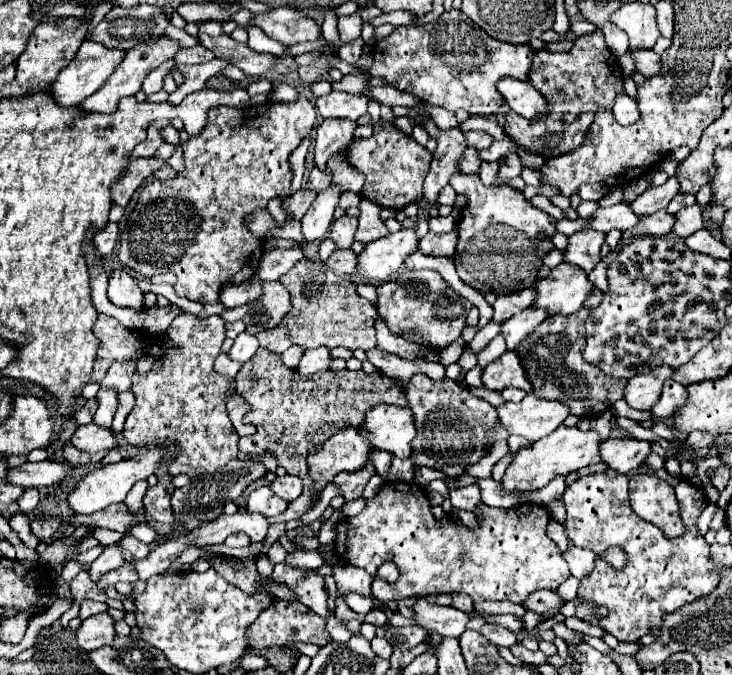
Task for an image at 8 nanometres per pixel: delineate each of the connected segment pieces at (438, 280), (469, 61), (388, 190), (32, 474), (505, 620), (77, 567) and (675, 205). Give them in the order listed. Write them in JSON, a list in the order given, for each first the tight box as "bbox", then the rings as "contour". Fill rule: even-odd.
[{"bbox":[378,269,472,349],"contour":[[[402,269],[400,275],[402,279],[396,279],[396,281],[392,279],[378,285],[378,311],[386,319],[390,331],[398,335],[398,329],[408,331],[416,327],[424,337],[424,345],[432,345],[436,349],[444,349],[452,341],[456,341],[466,325],[466,315],[472,303],[468,303],[458,293],[454,293],[436,271]],[[454,303],[460,303],[460,307],[454,307]]]},{"bbox":[372,11,536,117],"contour":[[[446,11],[436,21],[426,25],[396,27],[386,39],[372,47],[374,63],[372,77],[384,77],[392,87],[414,93],[432,105],[450,111],[464,109],[470,115],[488,117],[498,113],[504,97],[496,89],[502,77],[516,77],[528,81],[536,49],[526,45],[510,45],[490,37],[476,27],[462,11]]]},{"bbox":[348,121,432,209],"contour":[[[378,121],[374,125],[374,135],[368,139],[354,141],[348,147],[348,163],[364,173],[366,183],[362,187],[362,197],[388,209],[404,209],[410,203],[422,199],[424,177],[430,169],[432,153],[414,141],[414,137],[396,129],[392,123]]]},{"bbox":[8,459,74,487],"contour":[[[44,459],[40,463],[24,463],[22,467],[14,467],[12,473],[8,473],[8,481],[22,487],[48,487],[64,481],[72,473],[74,465],[68,465],[64,461],[52,461]]]},{"bbox":[488,615,522,633],"contour":[[[498,615],[498,617],[494,617],[494,619],[488,619],[490,623],[496,623],[496,625],[502,625],[502,627],[506,627],[506,629],[510,629],[510,631],[514,631],[514,633],[518,633],[518,631],[522,631],[522,619],[520,617],[516,617],[516,615]]]},{"bbox":[60,560,83,583],"contour":[[[69,560],[62,564],[62,568],[60,578],[70,583],[82,571],[83,565],[76,560]]]},{"bbox":[668,193,698,213],"contour":[[[678,193],[678,195],[676,195],[672,201],[670,201],[668,211],[670,211],[670,213],[676,213],[676,211],[680,211],[682,207],[686,207],[686,205],[694,205],[694,203],[698,203],[698,201],[696,201],[696,195]]]}]

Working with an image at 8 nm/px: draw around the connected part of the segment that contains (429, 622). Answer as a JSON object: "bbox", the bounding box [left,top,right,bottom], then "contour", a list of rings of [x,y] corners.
{"bbox":[414,599,472,637],"contour":[[[418,599],[414,605],[416,617],[414,621],[426,631],[436,631],[444,637],[460,637],[472,619],[472,613],[464,613],[454,607],[430,605],[426,599]]]}

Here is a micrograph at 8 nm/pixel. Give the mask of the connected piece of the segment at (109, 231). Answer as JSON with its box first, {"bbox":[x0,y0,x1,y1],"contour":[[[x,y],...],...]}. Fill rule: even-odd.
{"bbox":[96,223,118,255],"contour":[[[108,223],[100,233],[96,233],[96,249],[100,255],[112,255],[118,239],[118,223]]]}

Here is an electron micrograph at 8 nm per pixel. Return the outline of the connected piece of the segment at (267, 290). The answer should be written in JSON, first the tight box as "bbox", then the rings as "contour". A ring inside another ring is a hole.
{"bbox":[242,281,292,335],"contour":[[[262,281],[262,297],[260,301],[260,311],[254,317],[254,313],[248,313],[242,321],[246,325],[246,331],[256,335],[258,331],[266,329],[266,327],[276,327],[290,311],[292,311],[292,301],[290,301],[290,293],[288,289],[284,289],[284,285],[280,281]],[[256,319],[256,323],[254,323]]]}

